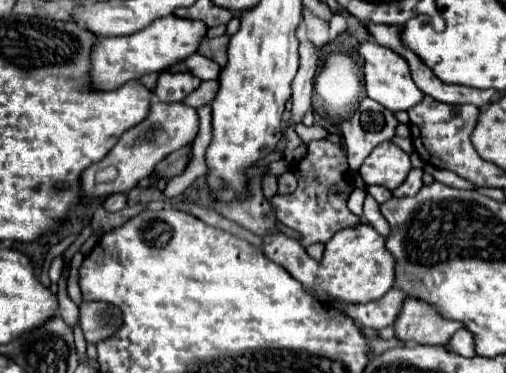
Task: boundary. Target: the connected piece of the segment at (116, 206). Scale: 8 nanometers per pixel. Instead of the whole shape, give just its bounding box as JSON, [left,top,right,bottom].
[103,194,125,212]

